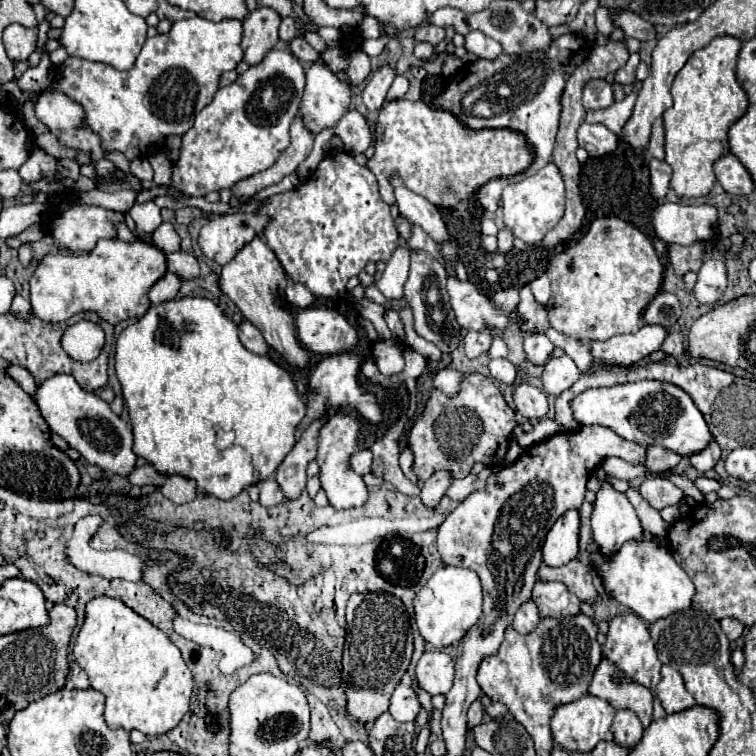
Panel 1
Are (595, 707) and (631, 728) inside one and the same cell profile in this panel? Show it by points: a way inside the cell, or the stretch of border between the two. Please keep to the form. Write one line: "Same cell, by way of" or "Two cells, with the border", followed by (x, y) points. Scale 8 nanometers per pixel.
Two cells, with the border (612, 740), (613, 734), (610, 728), (617, 711)

